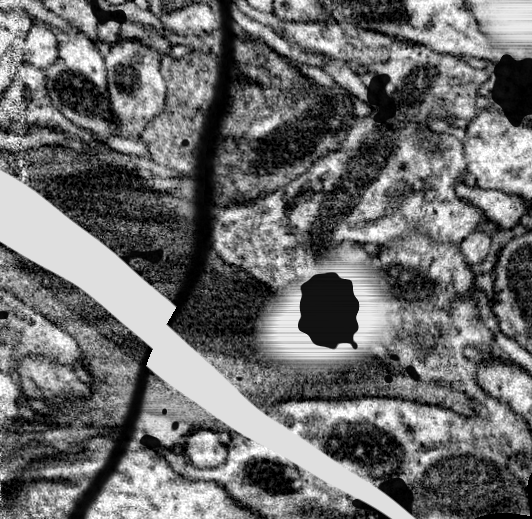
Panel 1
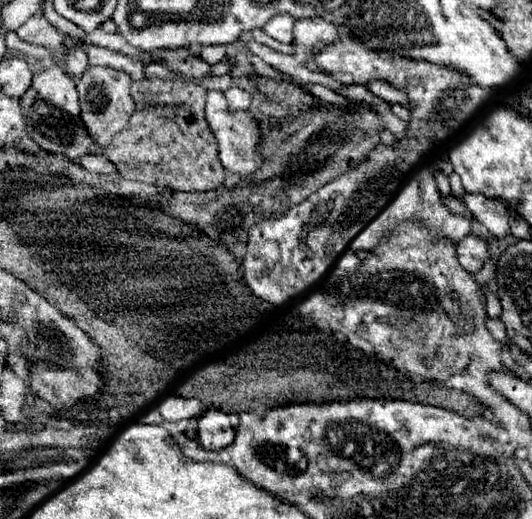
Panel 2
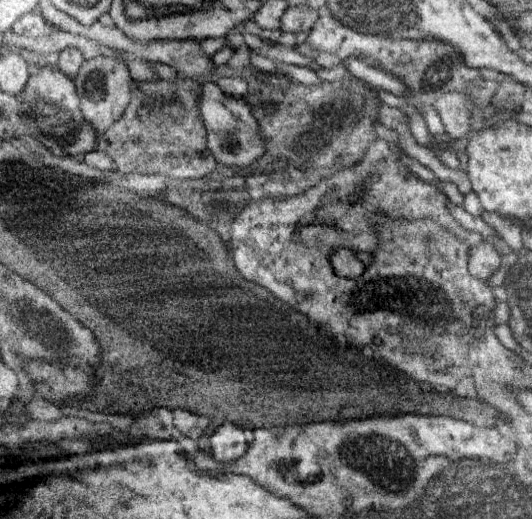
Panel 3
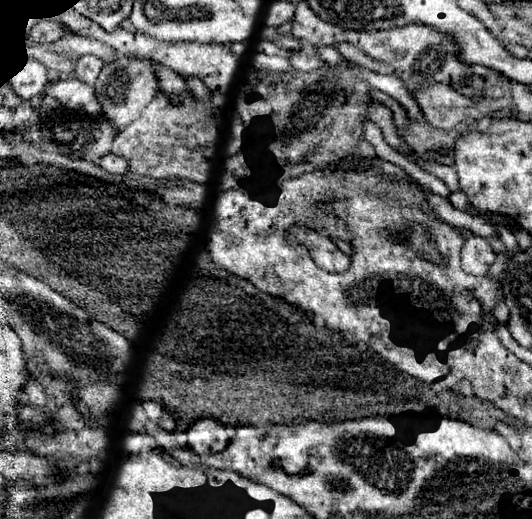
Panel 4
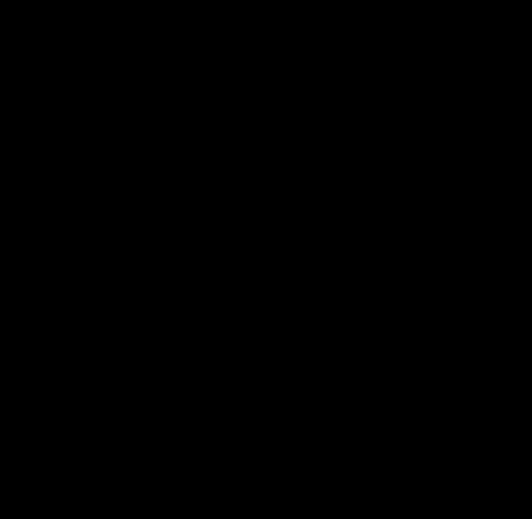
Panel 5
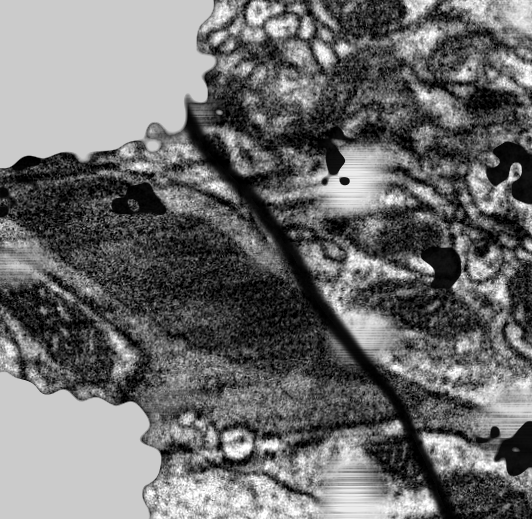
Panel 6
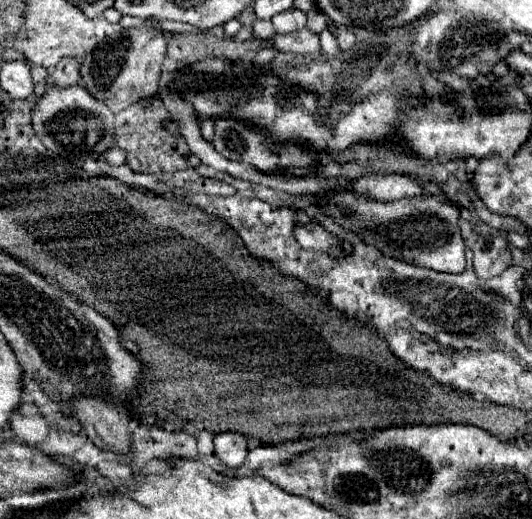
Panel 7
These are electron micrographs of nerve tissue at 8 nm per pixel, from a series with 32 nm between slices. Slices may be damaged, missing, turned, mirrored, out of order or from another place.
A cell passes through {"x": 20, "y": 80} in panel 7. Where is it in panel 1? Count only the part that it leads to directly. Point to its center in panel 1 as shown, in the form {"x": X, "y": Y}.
{"x": 41, "y": 49}

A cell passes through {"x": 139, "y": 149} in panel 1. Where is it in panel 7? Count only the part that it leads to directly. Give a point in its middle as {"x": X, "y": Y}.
{"x": 116, "y": 157}

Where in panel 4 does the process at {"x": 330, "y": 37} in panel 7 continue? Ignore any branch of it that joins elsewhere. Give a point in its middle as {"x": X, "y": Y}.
{"x": 329, "y": 55}

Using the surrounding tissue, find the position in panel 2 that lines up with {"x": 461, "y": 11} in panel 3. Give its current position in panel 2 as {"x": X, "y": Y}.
{"x": 478, "y": 29}

